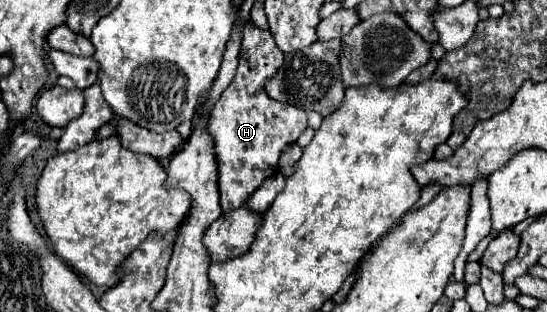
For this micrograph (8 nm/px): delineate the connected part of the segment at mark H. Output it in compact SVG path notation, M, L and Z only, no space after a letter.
M247 23L243 31L239 67L231 85L223 91L221 99L209 113L207 133L213 137L215 161L219 171L221 209L229 213L241 207L247 197L271 175L277 173L277 161L285 145L295 143L301 131L307 127L307 115L289 103L281 103L269 97L265 85L273 79L283 63L283 51L275 45L271 33L261 31L253 23Z

